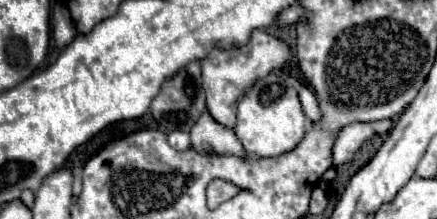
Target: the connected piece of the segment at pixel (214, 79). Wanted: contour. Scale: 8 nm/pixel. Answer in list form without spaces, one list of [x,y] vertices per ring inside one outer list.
[[[254,29],[252,37],[250,37],[250,53],[240,53],[238,49],[220,49],[220,47],[212,49],[212,53],[200,61],[202,85],[206,91],[206,107],[208,107],[210,115],[218,123],[222,123],[226,127],[234,127],[238,99],[242,99],[242,95],[246,95],[246,91],[250,91],[250,87],[258,79],[264,79],[268,73],[282,67],[290,59],[292,59],[290,45],[284,39],[278,39],[270,33],[266,33],[264,29]]]

